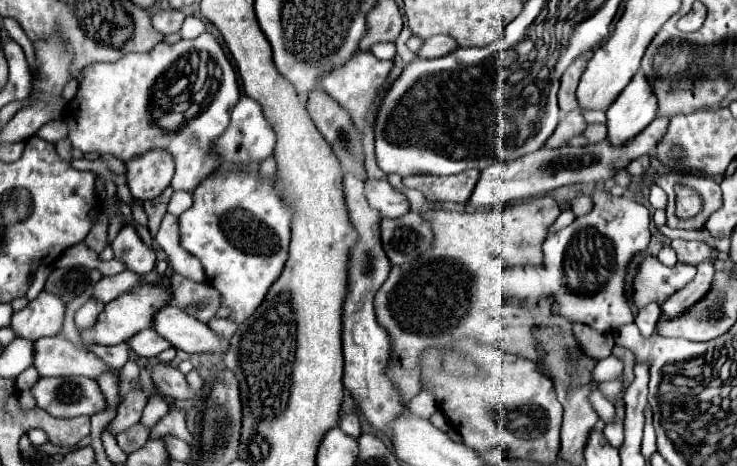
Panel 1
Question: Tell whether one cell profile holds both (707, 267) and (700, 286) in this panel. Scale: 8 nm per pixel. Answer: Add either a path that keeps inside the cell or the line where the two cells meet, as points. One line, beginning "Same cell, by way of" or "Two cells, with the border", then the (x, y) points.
Same cell, by way of (702, 286)

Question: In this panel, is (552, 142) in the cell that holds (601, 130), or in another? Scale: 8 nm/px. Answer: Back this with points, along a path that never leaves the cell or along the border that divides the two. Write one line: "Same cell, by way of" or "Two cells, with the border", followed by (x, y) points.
Two cells, with the border (569, 144), (569, 141), (571, 139), (574, 139), (575, 137), (578, 137), (579, 135), (582, 135), (584, 132), (586, 132), (588, 124)

